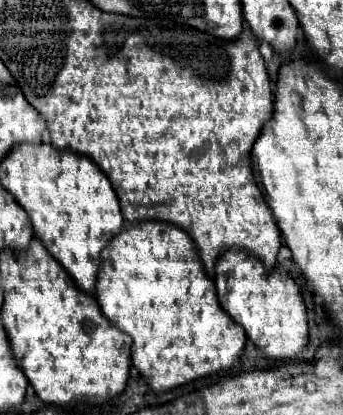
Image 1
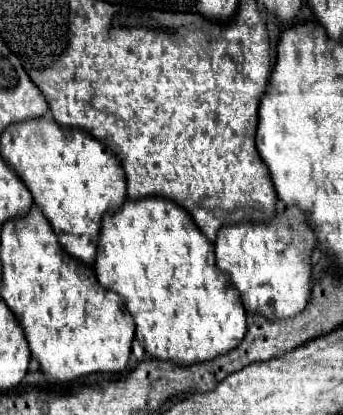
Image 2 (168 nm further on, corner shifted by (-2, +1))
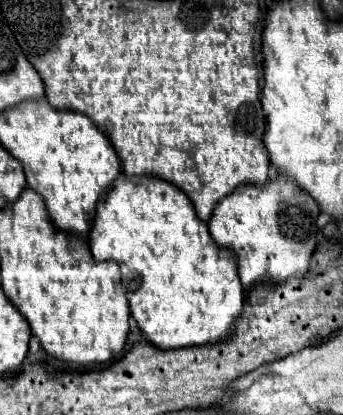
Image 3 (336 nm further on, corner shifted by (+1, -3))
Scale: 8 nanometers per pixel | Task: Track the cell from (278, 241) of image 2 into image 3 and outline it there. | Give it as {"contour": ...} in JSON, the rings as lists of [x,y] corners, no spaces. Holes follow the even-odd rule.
{"contour":[[[276,176],[264,186],[240,186],[234,194],[220,200],[208,222],[208,230],[220,248],[236,256],[238,276],[248,290],[256,284],[304,278],[316,248],[316,202],[292,180]]]}

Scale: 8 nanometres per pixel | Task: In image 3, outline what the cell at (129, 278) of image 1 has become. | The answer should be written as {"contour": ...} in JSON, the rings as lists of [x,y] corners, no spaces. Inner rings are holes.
{"contour":[[[118,176],[98,204],[88,242],[96,262],[114,260],[120,266],[130,312],[144,338],[158,350],[210,346],[232,336],[244,308],[244,288],[236,280],[236,264],[232,264],[228,252],[220,252],[212,244],[208,226],[196,216],[192,202],[176,186],[156,178]]]}

